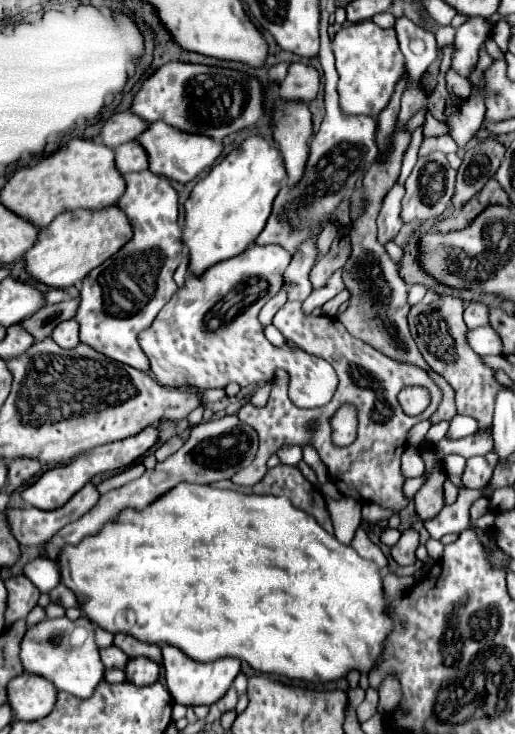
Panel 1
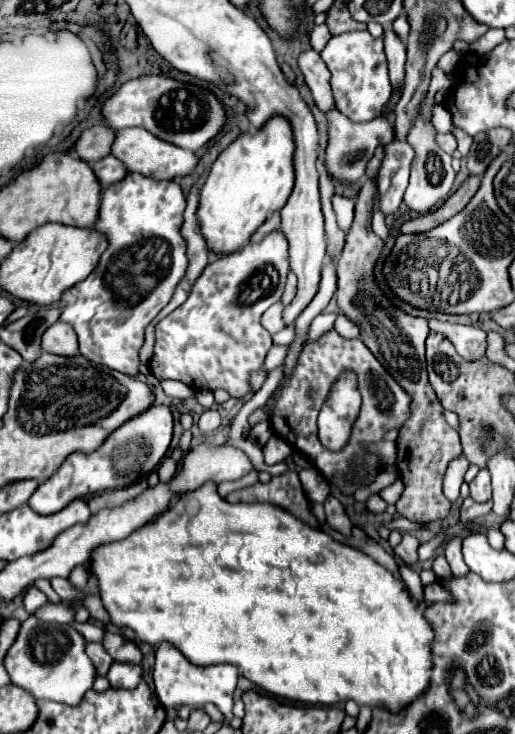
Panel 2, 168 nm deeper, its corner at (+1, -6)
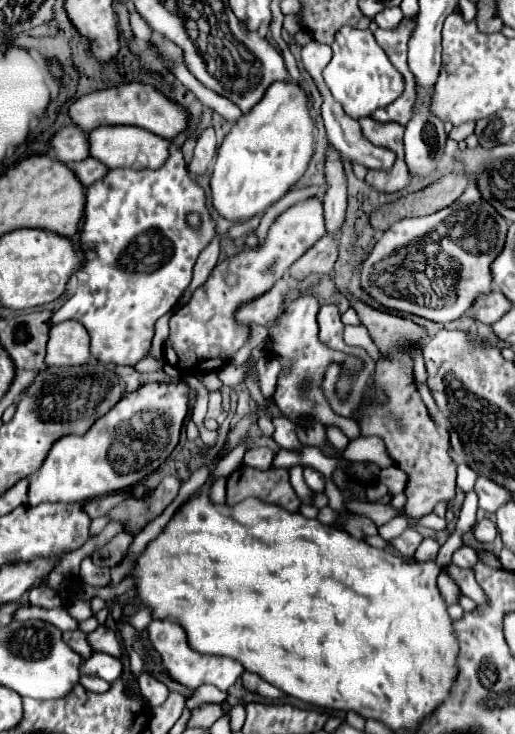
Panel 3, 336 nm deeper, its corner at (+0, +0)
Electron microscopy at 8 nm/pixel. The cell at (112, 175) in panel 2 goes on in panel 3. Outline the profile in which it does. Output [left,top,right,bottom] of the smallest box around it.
[73,158,109,186]

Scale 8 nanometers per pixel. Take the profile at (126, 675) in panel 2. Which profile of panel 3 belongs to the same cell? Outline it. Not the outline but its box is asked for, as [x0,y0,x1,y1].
[83,652,123,684]

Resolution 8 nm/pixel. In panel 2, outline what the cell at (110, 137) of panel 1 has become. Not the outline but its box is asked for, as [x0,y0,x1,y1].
[74,124,114,164]

